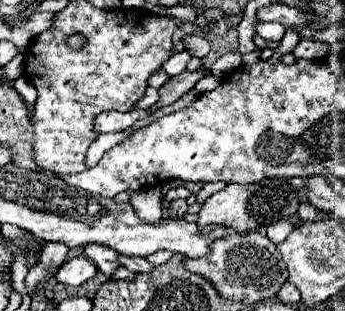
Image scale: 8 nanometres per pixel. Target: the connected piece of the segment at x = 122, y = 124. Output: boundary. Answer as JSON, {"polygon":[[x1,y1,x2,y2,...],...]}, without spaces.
{"polygon":[[133,109,129,113,117,113,117,111,109,111,103,113,101,117,97,117,95,127,99,133,113,133,113,131,125,131,131,125,135,125,141,119,147,119,153,113,153,109]]}

